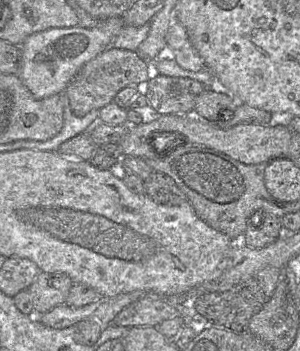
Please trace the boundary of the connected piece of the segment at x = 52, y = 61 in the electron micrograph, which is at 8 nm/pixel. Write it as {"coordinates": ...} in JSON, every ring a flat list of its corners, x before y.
{"coordinates":[[112,17,94,28,51,28,34,33,19,46,21,63,17,75,36,99,62,94,76,73,106,50,124,27,123,17]]}

